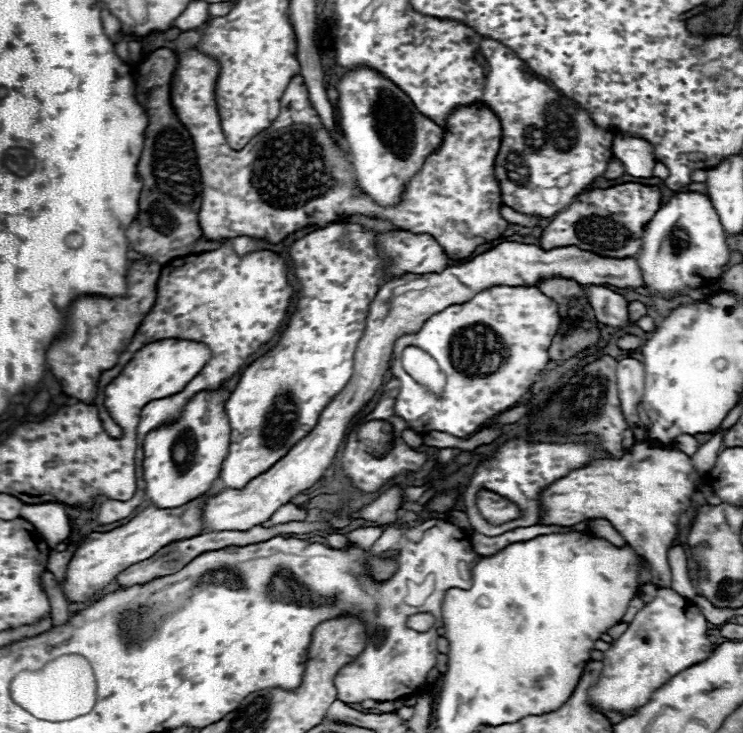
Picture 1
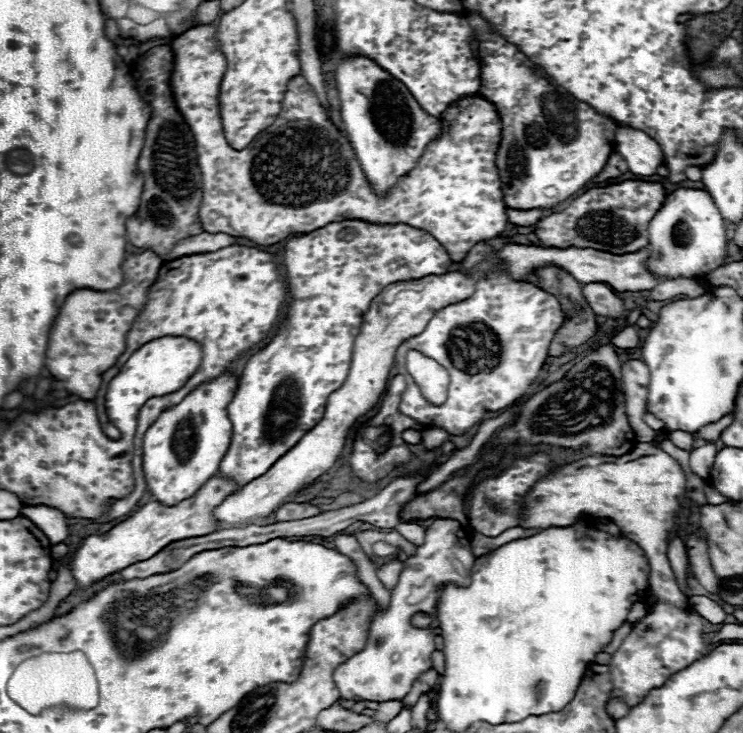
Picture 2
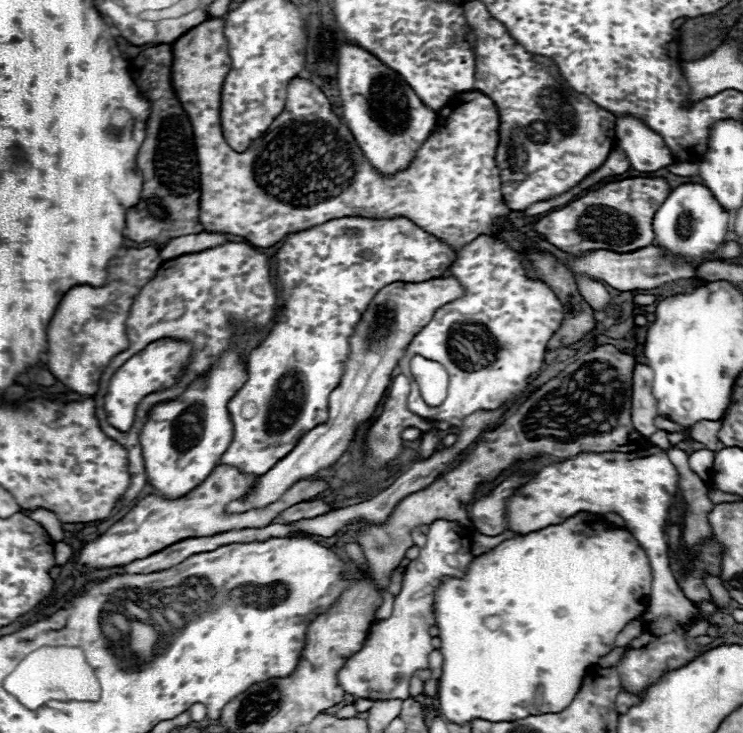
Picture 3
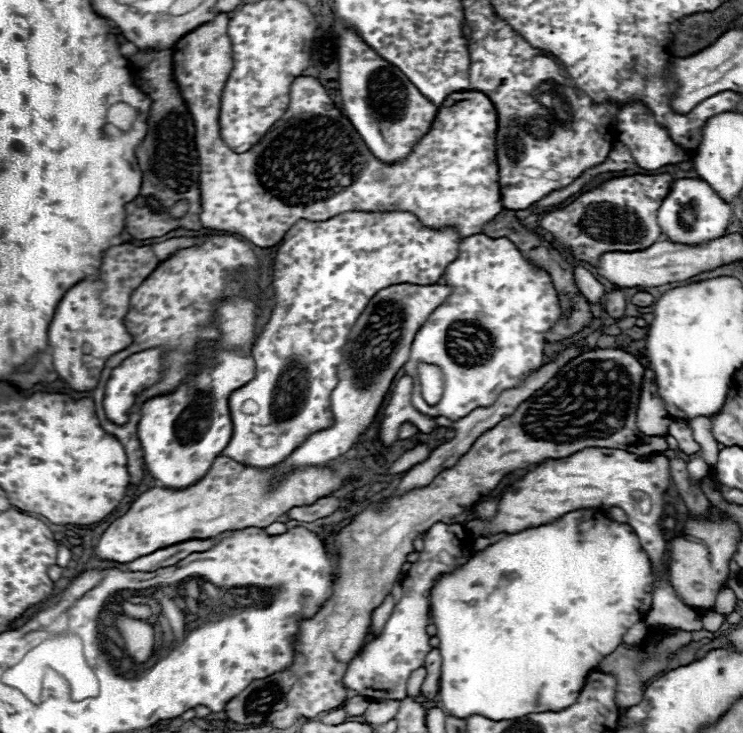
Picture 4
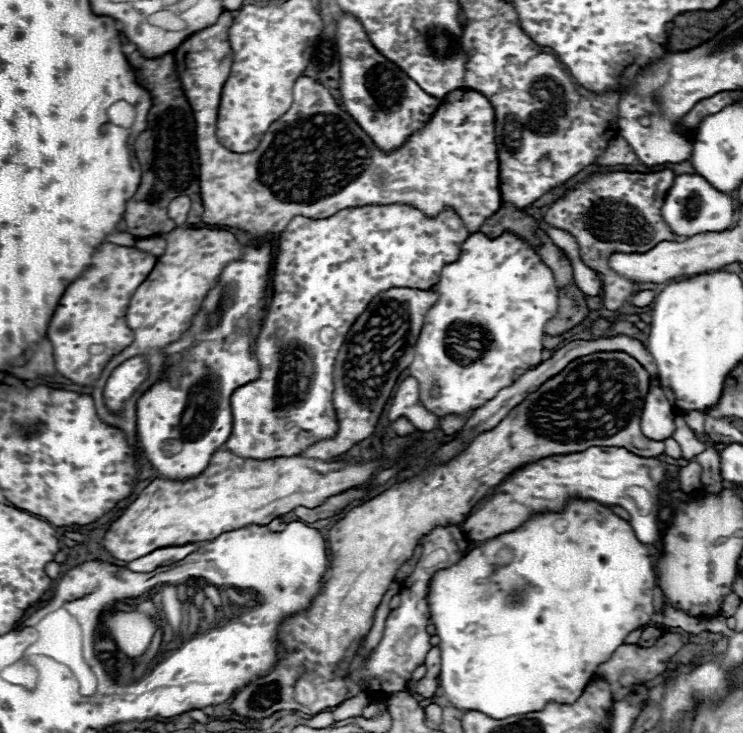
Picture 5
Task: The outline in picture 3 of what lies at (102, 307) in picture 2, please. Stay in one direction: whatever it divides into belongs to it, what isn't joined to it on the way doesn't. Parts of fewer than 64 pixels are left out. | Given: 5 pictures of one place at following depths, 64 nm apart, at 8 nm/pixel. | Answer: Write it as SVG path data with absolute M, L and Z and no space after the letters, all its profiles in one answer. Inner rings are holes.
M148 246L140 250L126 250L126 256L118 258L118 262L122 270L118 270L118 278L114 276L116 284L110 282L102 288L92 288L88 284L70 288L58 304L56 314L48 326L48 370L64 386L84 396L94 396L98 392L98 382L104 368L116 354L128 348L126 318L134 302L134 294L142 288L142 284L146 284L146 280L154 276L162 264L162 258L158 256L156 248Z

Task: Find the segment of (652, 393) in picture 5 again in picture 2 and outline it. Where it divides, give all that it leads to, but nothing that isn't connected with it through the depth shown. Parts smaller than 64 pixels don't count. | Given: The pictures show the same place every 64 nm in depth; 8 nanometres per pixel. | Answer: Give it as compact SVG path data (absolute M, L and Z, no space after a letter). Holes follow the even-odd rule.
M626 360L622 364L622 392L626 396L628 424L636 434L638 442L652 442L656 432L642 420L648 398L648 366L640 360Z

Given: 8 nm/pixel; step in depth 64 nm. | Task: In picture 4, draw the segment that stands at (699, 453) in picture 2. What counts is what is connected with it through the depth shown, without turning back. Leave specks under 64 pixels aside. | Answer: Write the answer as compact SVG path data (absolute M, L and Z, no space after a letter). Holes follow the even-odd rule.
M694 454L690 460L688 460L688 474L692 480L702 480L710 474L710 466L706 464L706 460L700 456L700 454Z

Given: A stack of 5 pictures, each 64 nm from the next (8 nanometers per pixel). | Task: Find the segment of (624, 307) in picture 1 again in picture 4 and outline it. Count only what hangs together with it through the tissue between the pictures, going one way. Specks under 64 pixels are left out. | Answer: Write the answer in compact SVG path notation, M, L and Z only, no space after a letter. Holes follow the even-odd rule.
M578 266L574 268L574 278L576 278L576 286L582 292L582 296L590 302L590 304L602 304L606 290L604 286L594 278L592 272L588 272L586 268Z

